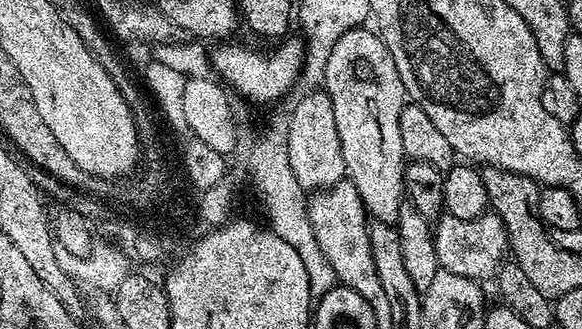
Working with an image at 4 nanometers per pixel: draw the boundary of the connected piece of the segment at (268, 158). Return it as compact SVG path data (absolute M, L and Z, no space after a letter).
M277 111L269 119L269 124L261 131L261 139L257 139L249 147L249 156L245 159L245 167L249 170L249 179L253 182L253 191L265 210L264 218L267 226L303 261L303 269L307 269L307 281L314 297L320 297L332 287L338 286L335 269L323 257L323 249L319 249L319 243L315 241L315 231L311 229L309 221L309 208L307 206L307 193L295 181L295 175L291 173L291 159L287 157L287 129L289 128L290 112Z

